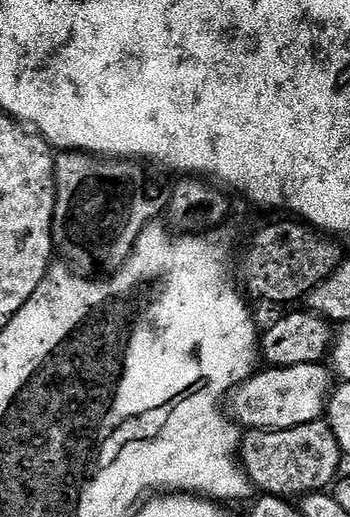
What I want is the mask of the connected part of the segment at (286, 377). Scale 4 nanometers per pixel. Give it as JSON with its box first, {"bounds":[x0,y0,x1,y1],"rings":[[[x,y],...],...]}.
{"bounds":[231,362,330,431],"rings":[[[311,362],[297,366],[264,368],[261,374],[260,371],[253,373],[231,395],[232,414],[237,418],[235,421],[248,430],[266,431],[289,430],[317,421],[325,413],[330,393],[329,371],[324,371],[324,368],[323,365]]]}

